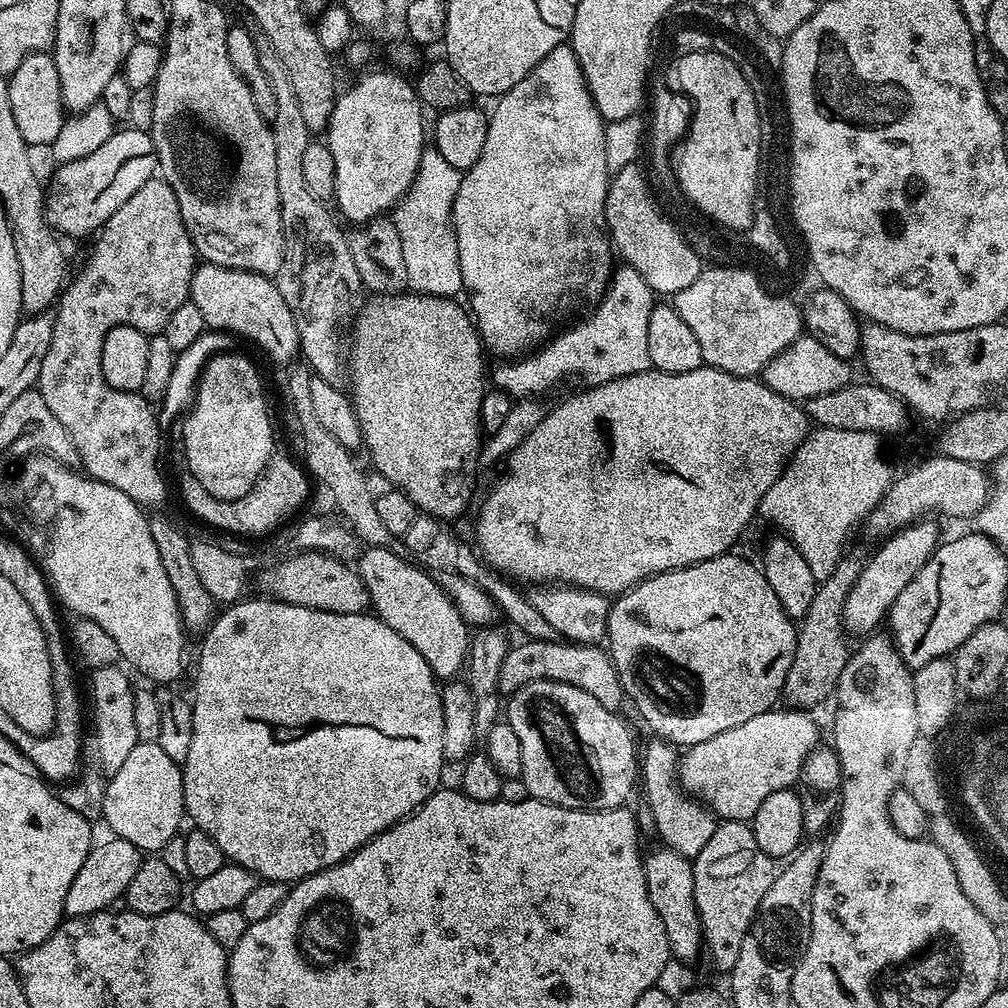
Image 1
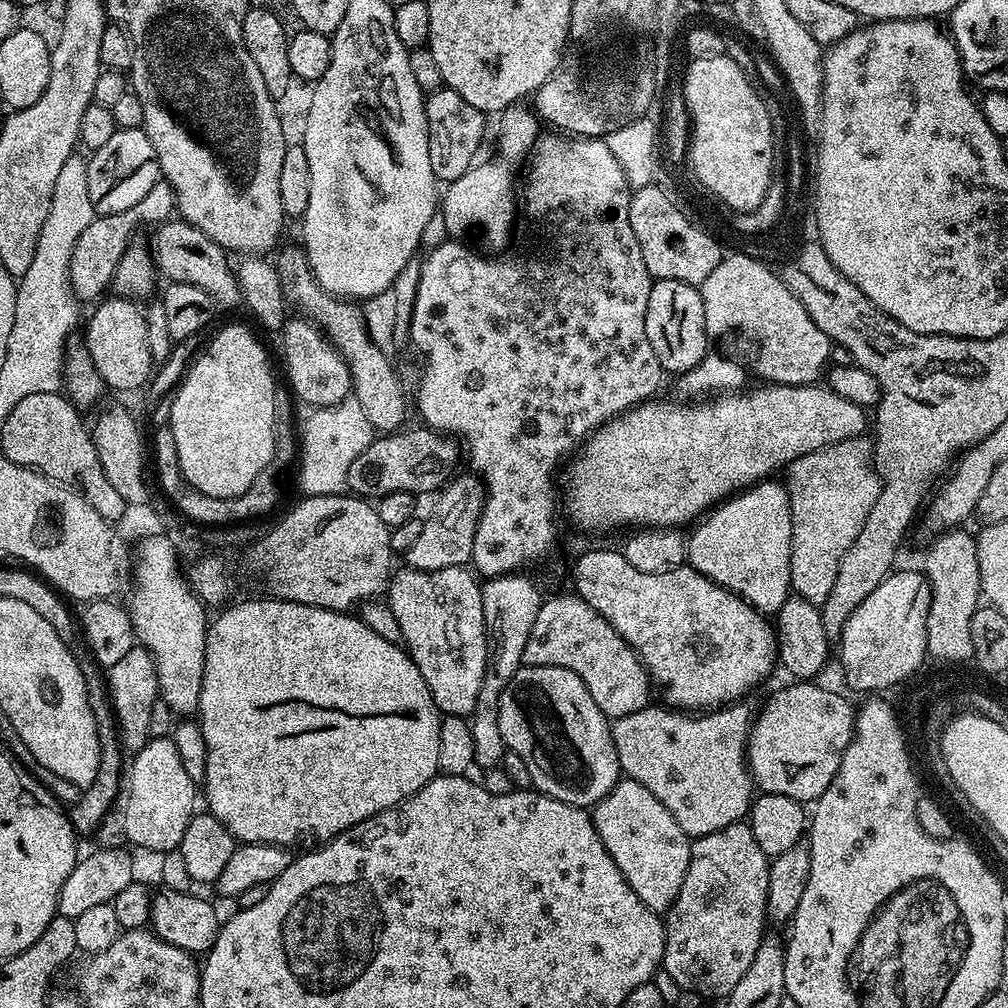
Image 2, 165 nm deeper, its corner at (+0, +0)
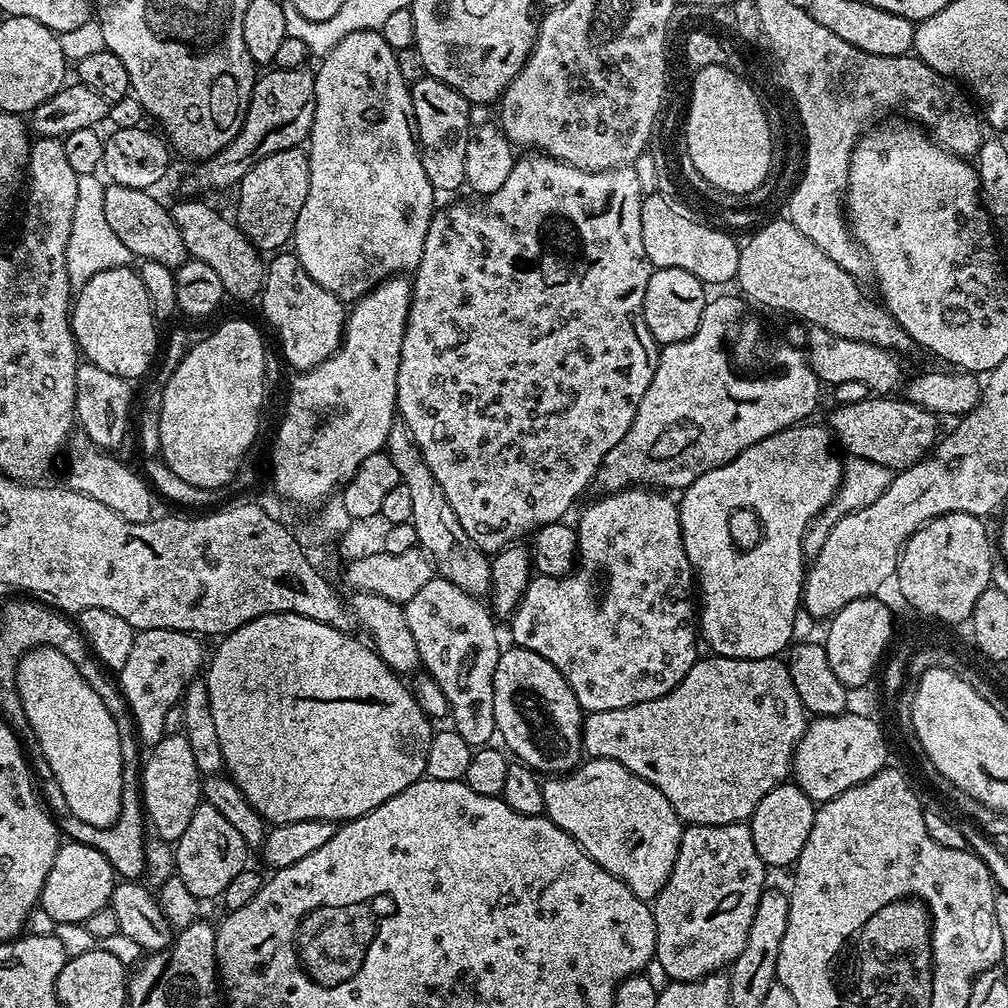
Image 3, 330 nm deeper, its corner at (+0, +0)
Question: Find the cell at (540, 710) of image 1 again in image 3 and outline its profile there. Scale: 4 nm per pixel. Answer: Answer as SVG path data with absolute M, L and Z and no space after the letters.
M515 646L505 647L501 651L494 670L494 722L499 739L504 739L503 747L519 763L528 765L540 774L575 772L582 763L584 752L585 715L578 698L574 698L574 690L570 690L570 682L566 682L564 675L553 664L546 662L542 654Z

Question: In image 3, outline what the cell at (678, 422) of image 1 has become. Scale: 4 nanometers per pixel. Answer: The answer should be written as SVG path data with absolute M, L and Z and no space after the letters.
M868 398L844 404L832 416L831 431L846 453L869 459L891 470L909 468L923 460L938 440L937 417L903 398Z

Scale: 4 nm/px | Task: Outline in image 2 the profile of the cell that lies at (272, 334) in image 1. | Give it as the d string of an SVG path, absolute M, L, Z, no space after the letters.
M179 218L161 223L155 230L157 232L152 236L150 251L152 259L156 261L159 275L163 279L165 276L165 281L198 286L198 290L206 290L206 294L210 294L210 298L220 306L241 303L239 283L230 264L228 268L230 256L225 249L220 248L210 238L206 238L202 230Z

